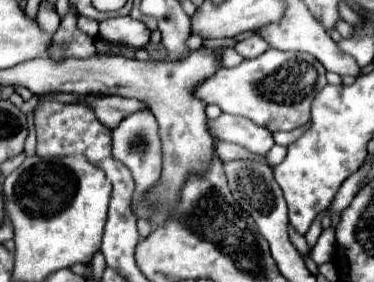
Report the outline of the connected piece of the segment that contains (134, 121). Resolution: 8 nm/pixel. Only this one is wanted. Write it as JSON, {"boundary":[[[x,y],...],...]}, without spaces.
{"boundary":[[[148,107],[132,113],[116,129],[112,129],[112,153],[118,161],[122,161],[132,171],[132,177],[136,181],[136,189],[132,193],[130,205],[134,207],[136,201],[140,201],[148,193],[148,189],[160,179],[160,173],[162,173],[162,151],[160,151],[158,121]]]}

